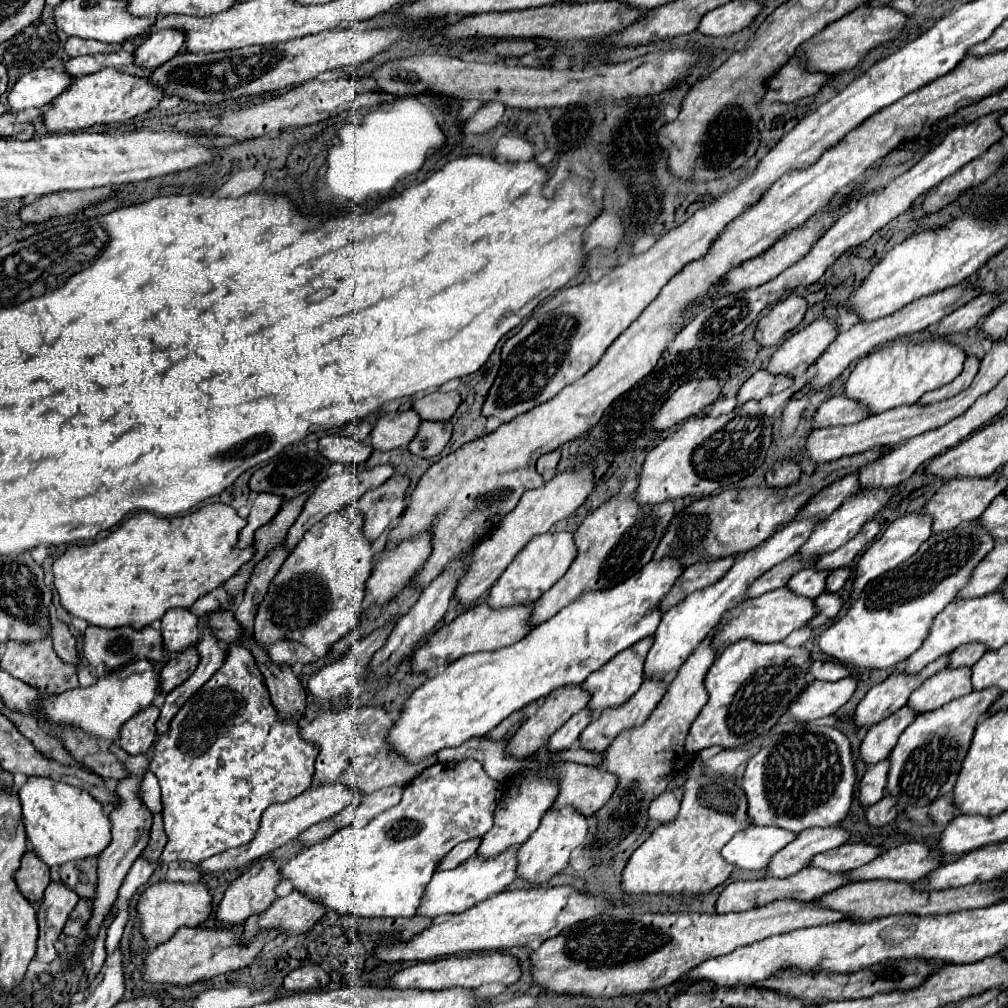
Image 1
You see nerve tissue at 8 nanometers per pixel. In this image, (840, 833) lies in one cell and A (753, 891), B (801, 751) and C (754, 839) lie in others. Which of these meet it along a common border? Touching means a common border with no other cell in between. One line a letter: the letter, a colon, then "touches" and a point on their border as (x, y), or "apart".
A: touches (786, 875)
B: touches (819, 827)
C: touches (778, 851)

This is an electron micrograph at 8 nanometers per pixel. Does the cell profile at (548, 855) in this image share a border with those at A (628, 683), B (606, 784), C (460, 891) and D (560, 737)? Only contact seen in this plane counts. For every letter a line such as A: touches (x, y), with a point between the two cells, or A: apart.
A: apart
B: touches (574, 808)
C: touches (516, 860)
D: apart

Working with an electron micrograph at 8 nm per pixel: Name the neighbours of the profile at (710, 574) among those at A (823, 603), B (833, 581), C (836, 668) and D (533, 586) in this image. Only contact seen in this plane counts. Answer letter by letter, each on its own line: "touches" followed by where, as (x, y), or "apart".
A: apart
B: apart
C: apart
D: apart

